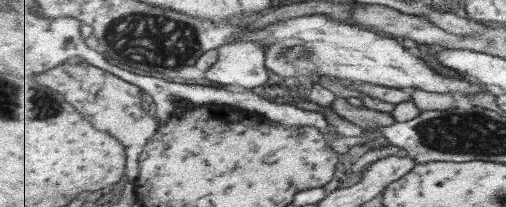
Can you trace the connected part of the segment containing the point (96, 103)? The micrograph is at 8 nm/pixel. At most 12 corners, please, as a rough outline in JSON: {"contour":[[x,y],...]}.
{"contour":[[85,61],[36,75],[122,141],[128,177],[158,131],[140,87]]}

